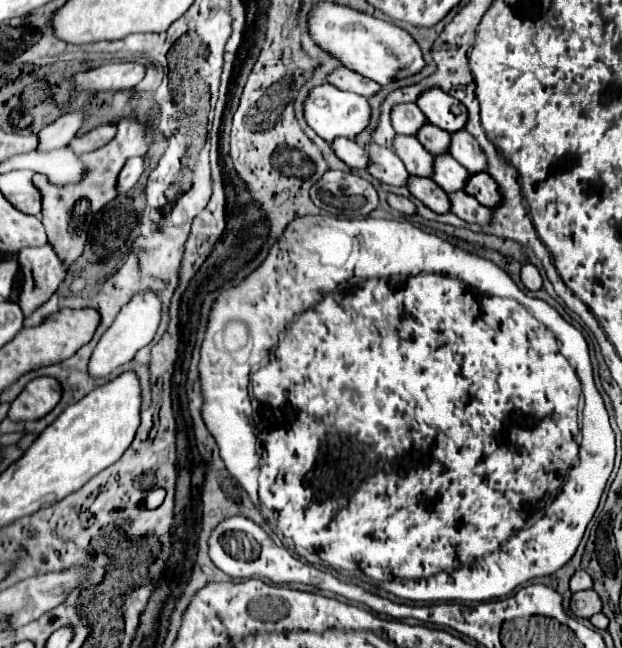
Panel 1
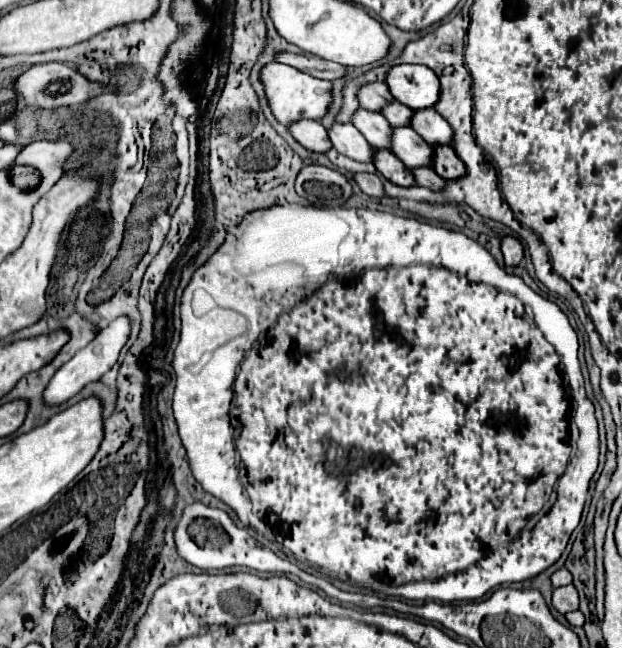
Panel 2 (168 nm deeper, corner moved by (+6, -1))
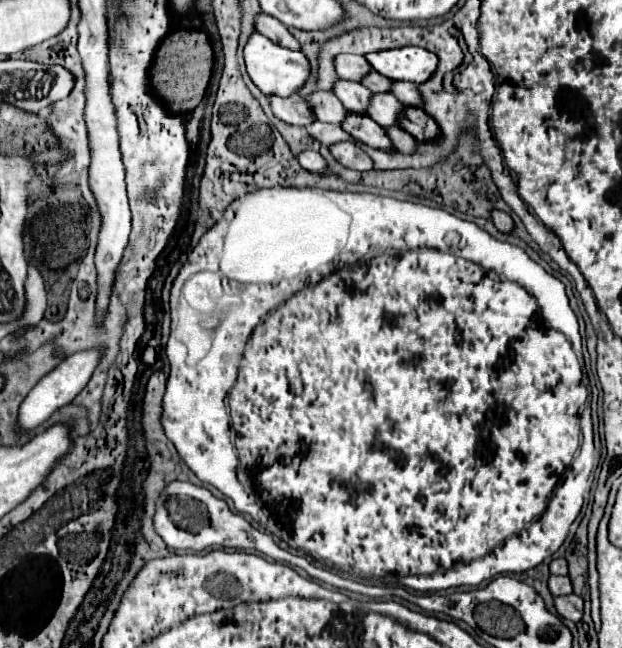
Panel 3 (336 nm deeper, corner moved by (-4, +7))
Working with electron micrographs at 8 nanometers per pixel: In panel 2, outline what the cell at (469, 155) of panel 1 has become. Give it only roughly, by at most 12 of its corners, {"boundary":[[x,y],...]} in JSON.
{"boundary":[[433,108],[415,110],[411,128],[429,144],[451,144],[453,130]]}

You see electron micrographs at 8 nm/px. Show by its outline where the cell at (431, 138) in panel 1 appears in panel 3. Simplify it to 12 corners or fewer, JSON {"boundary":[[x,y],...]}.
{"boundary":[[371,70],[361,78],[371,92],[389,92],[389,80]]}

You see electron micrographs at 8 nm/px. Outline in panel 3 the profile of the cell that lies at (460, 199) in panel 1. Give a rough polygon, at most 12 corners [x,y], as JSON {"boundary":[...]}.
{"boundary":[[399,126],[385,128],[387,136],[399,152],[415,150],[411,138]]}

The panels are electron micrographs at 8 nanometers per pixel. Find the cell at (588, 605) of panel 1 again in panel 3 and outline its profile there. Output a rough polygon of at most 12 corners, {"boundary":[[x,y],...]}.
{"boundary":[[549,576],[553,596],[573,592],[569,576]]}

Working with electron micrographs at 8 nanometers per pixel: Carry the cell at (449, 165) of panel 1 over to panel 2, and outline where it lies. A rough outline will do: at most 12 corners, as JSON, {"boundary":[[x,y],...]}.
{"boundary":[[413,128],[393,130],[407,168],[433,168],[433,146]]}

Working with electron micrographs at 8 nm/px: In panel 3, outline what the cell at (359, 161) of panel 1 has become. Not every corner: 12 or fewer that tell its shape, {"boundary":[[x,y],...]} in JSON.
{"boundary":[[267,96],[273,114],[305,126],[313,112],[305,98]]}

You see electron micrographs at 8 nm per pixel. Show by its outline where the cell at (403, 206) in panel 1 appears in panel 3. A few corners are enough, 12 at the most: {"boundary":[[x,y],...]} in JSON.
{"boundary":[[355,142],[331,144],[337,162],[353,170],[373,168],[371,158]]}

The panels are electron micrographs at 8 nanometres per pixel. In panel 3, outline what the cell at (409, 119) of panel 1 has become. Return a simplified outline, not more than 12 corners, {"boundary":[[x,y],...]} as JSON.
{"boundary":[[339,54],[333,58],[341,78],[359,82],[373,70],[363,56]]}

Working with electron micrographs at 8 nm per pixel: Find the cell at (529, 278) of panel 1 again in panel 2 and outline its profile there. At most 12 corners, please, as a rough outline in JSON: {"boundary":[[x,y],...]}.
{"boundary":[[503,238],[501,250],[507,266],[519,266],[523,246],[517,238]]}

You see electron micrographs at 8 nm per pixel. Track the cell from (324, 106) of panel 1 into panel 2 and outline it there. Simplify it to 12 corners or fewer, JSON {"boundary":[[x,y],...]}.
{"boundary":[[267,64],[261,80],[285,126],[319,122],[333,84],[297,68]]}

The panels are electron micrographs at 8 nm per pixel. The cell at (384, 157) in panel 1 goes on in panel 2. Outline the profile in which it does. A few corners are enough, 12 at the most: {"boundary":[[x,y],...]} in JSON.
{"boundary":[[335,124],[329,138],[337,152],[373,164],[375,148],[353,124]]}

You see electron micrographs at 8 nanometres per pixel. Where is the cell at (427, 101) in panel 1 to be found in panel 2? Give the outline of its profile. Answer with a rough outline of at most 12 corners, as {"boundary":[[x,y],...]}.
{"boundary":[[399,64],[387,74],[395,100],[433,108],[441,94],[435,72]]}

